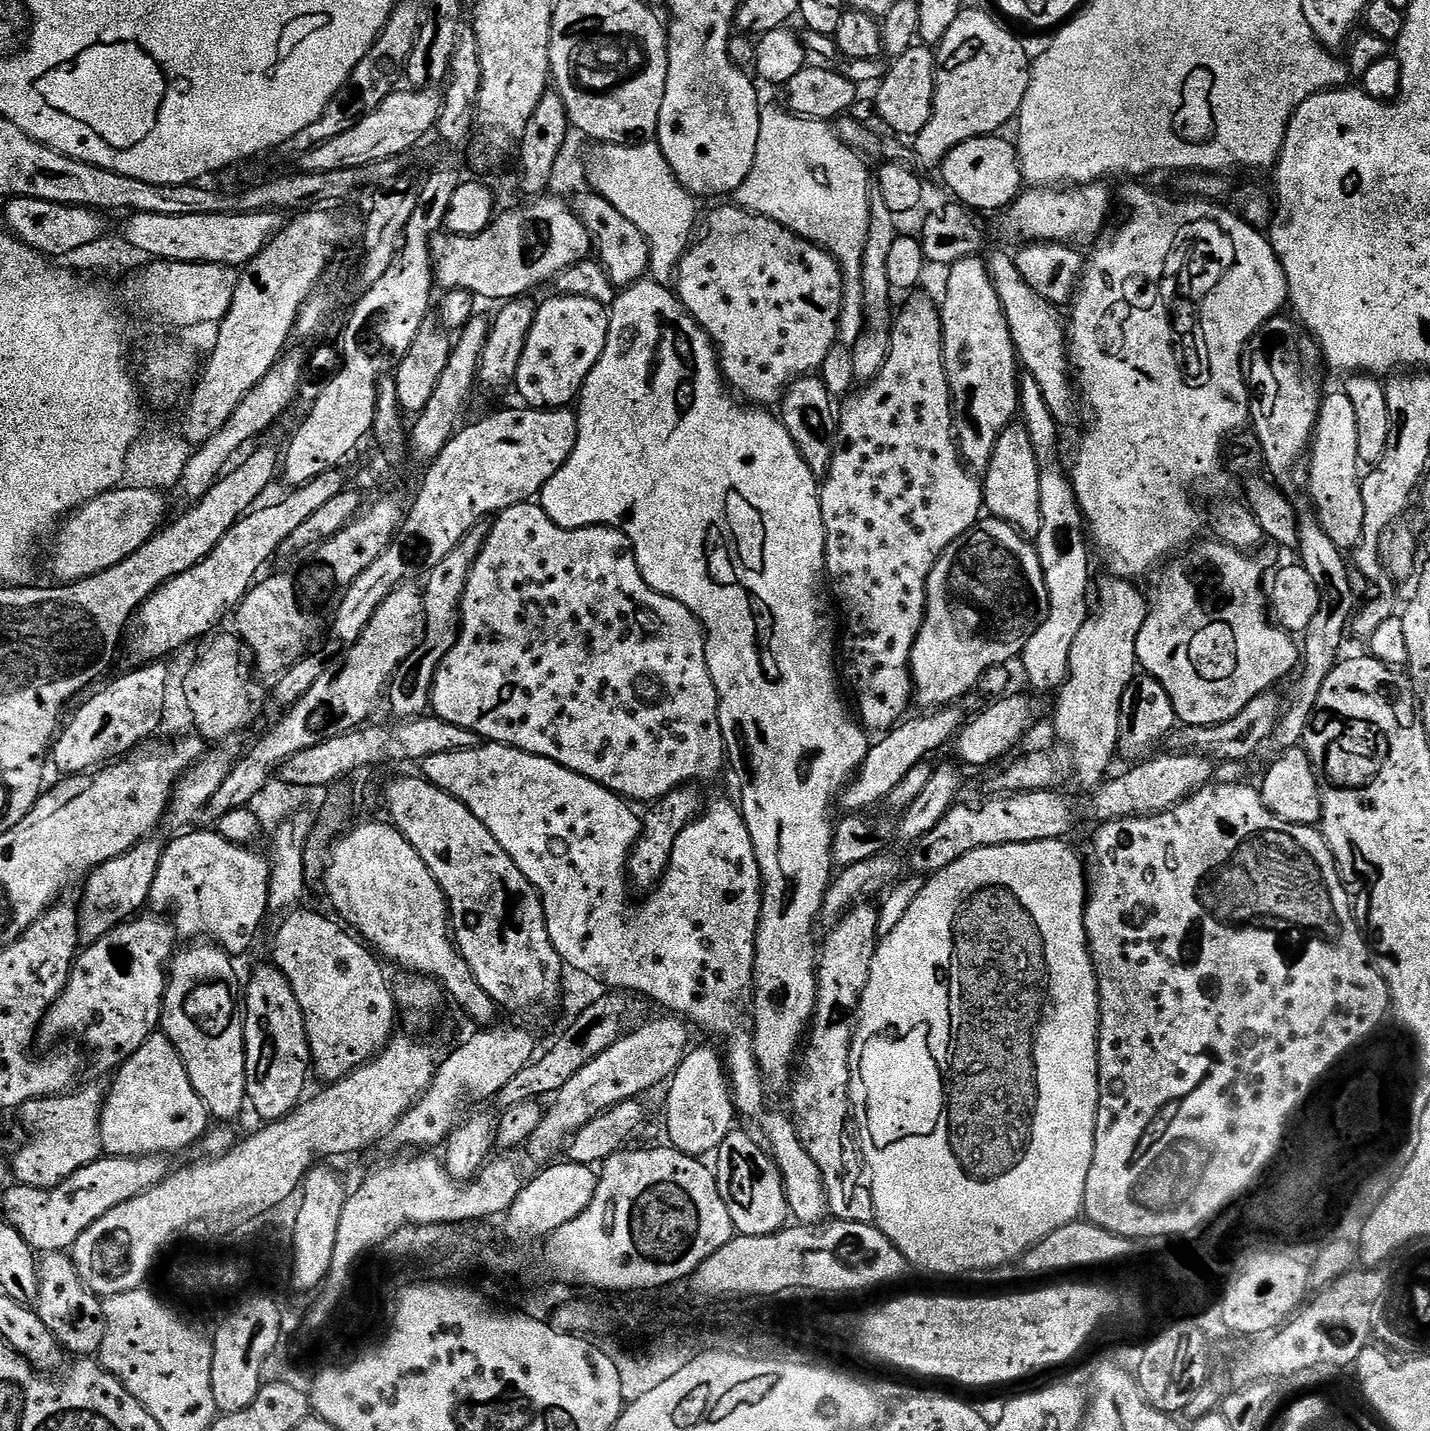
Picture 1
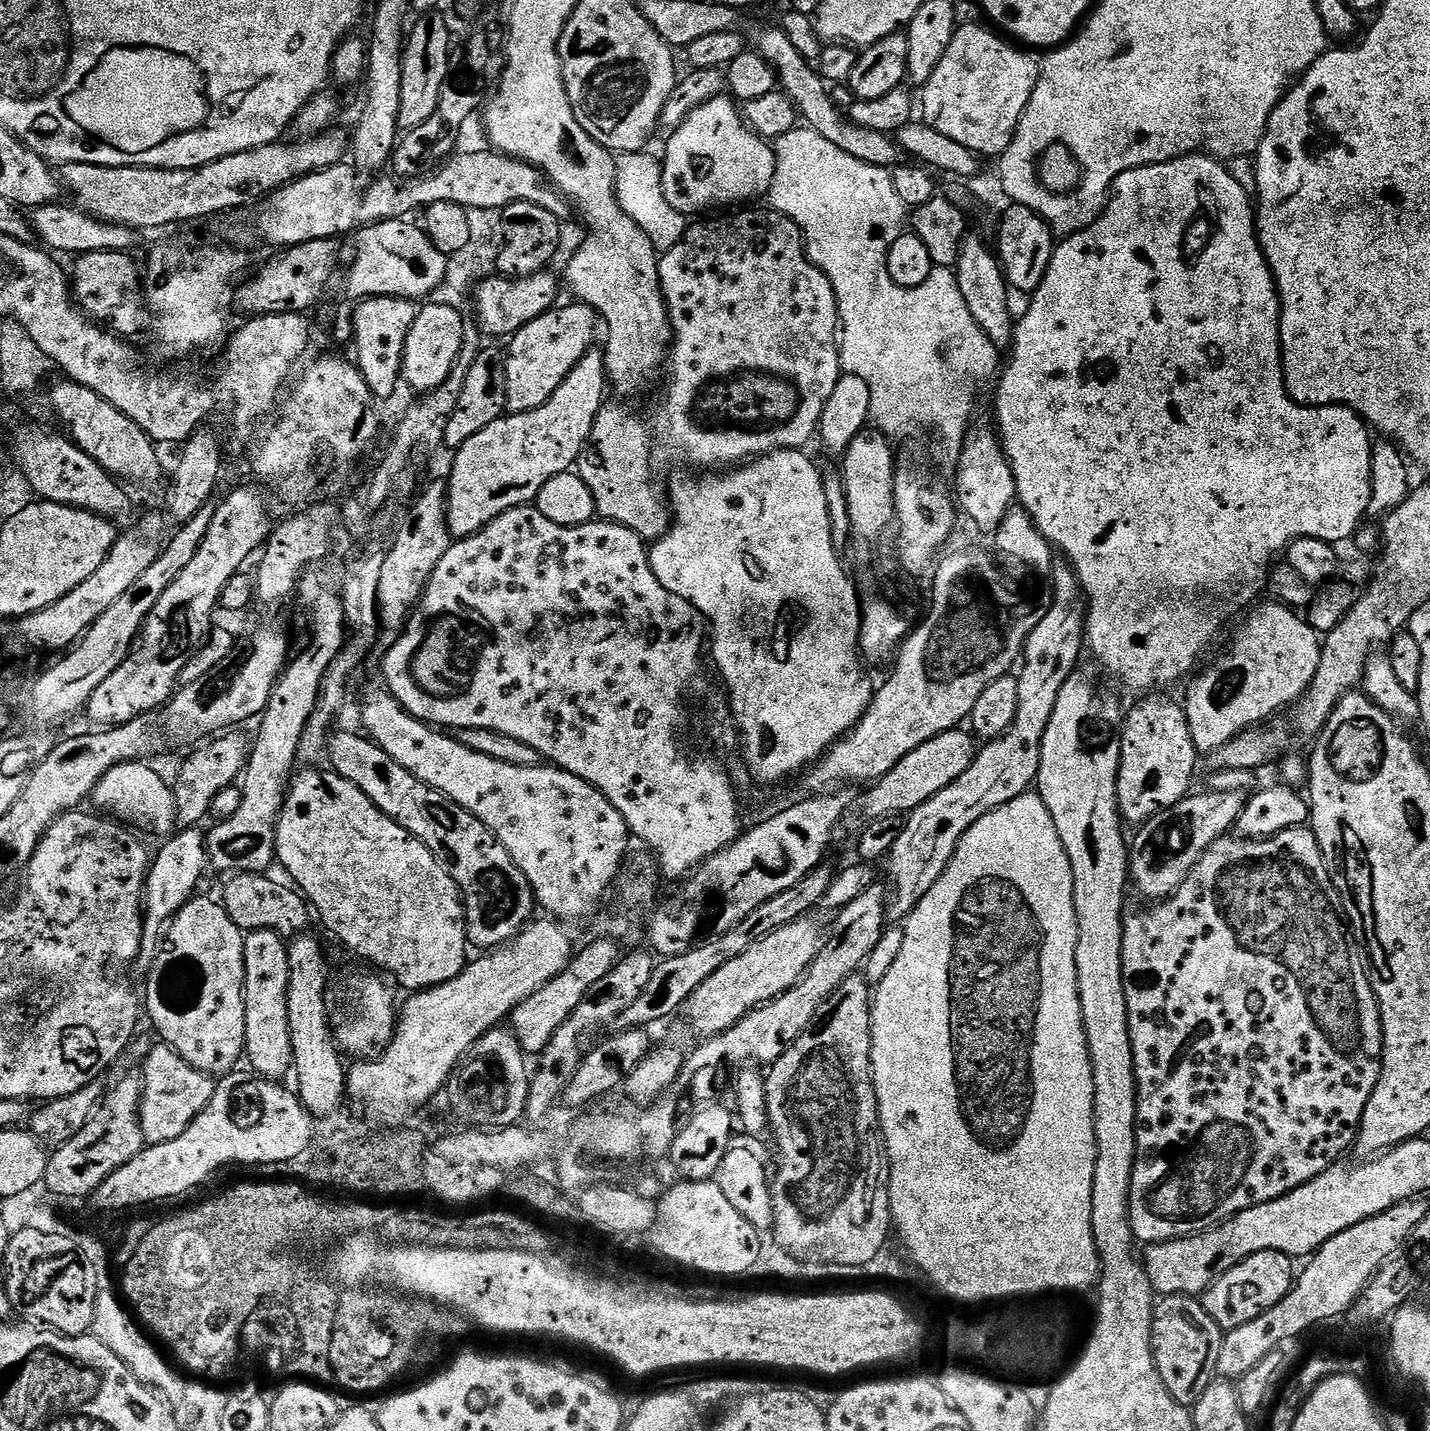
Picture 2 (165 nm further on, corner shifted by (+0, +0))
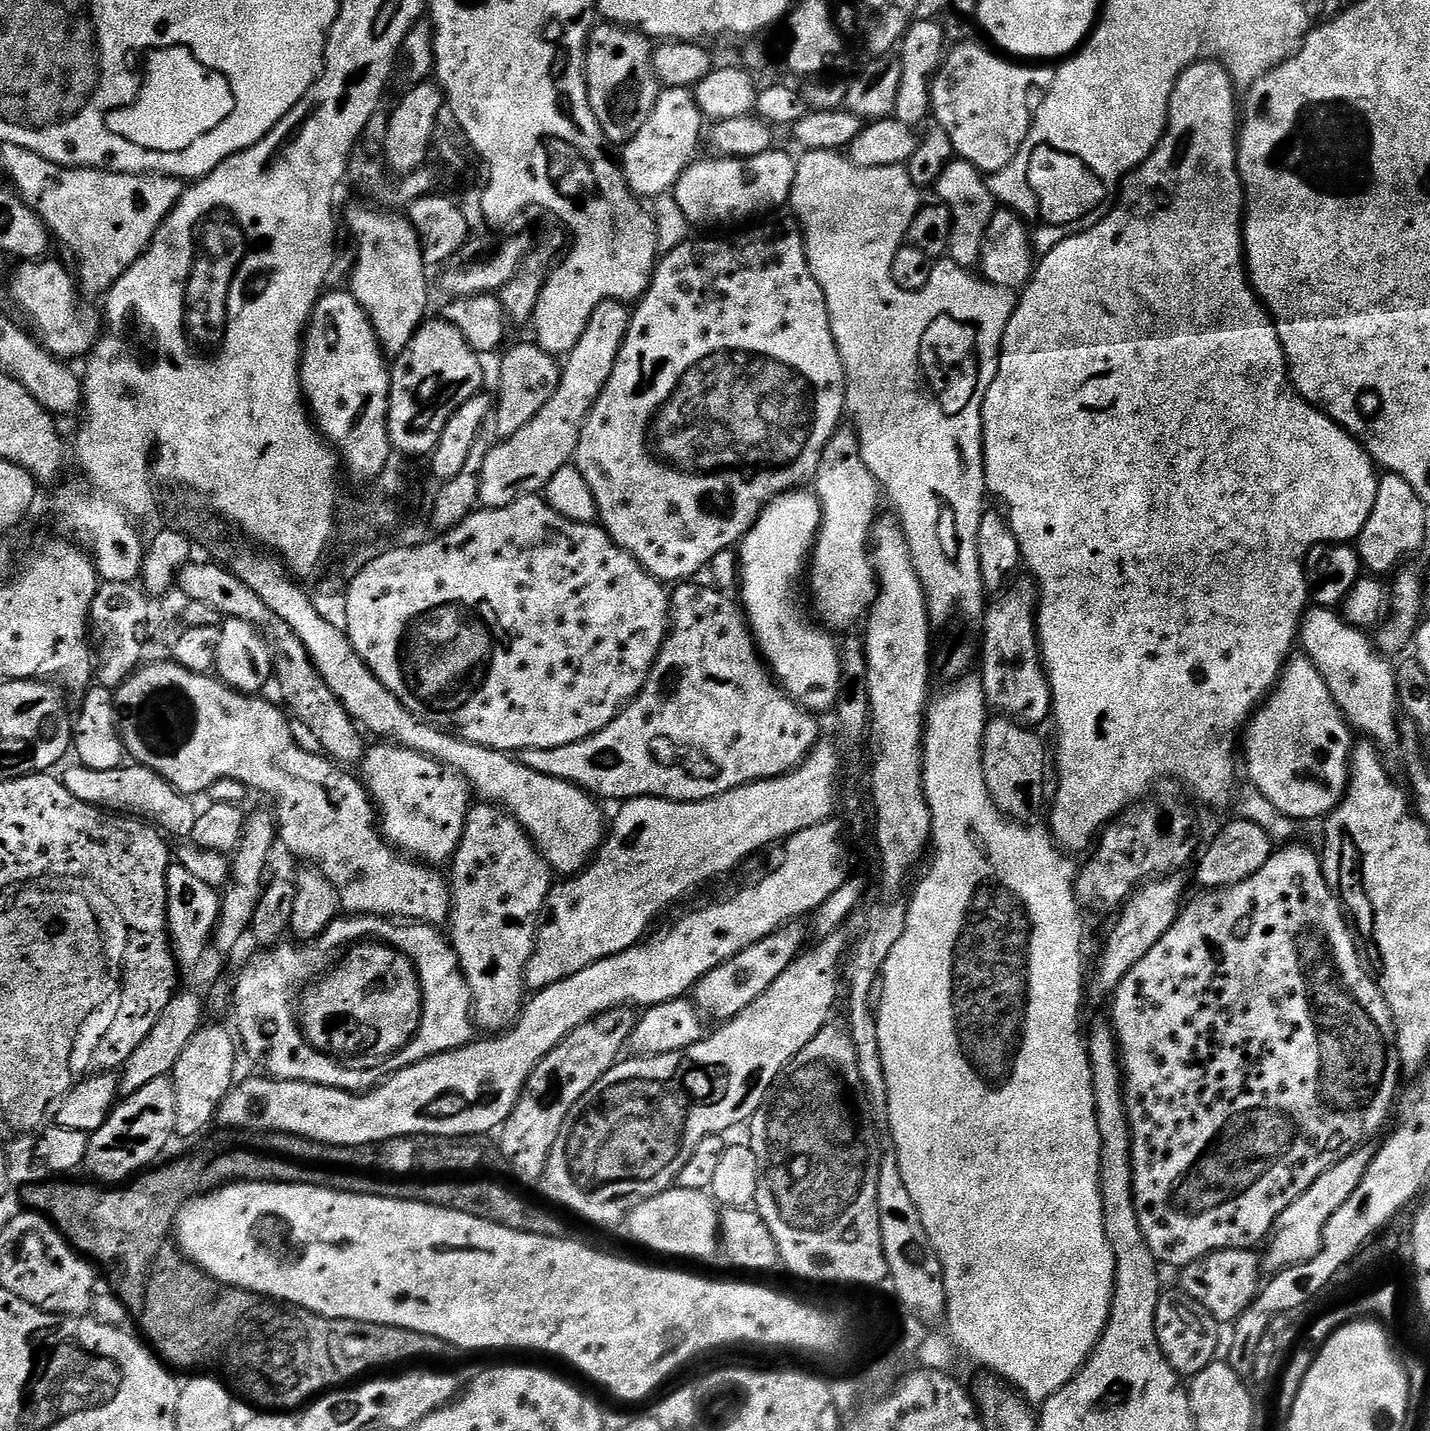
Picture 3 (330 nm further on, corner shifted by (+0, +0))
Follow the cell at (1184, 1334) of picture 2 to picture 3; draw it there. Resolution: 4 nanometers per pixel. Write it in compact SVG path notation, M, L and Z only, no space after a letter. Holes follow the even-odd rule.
M1179 1290L1165 1291L1156 1307L1154 1326L1156 1345L1162 1350L1166 1362L1170 1362L1170 1366L1181 1378L1197 1376L1217 1359L1216 1351L1220 1348L1221 1325L1216 1323L1210 1310L1194 1302L1190 1294Z

